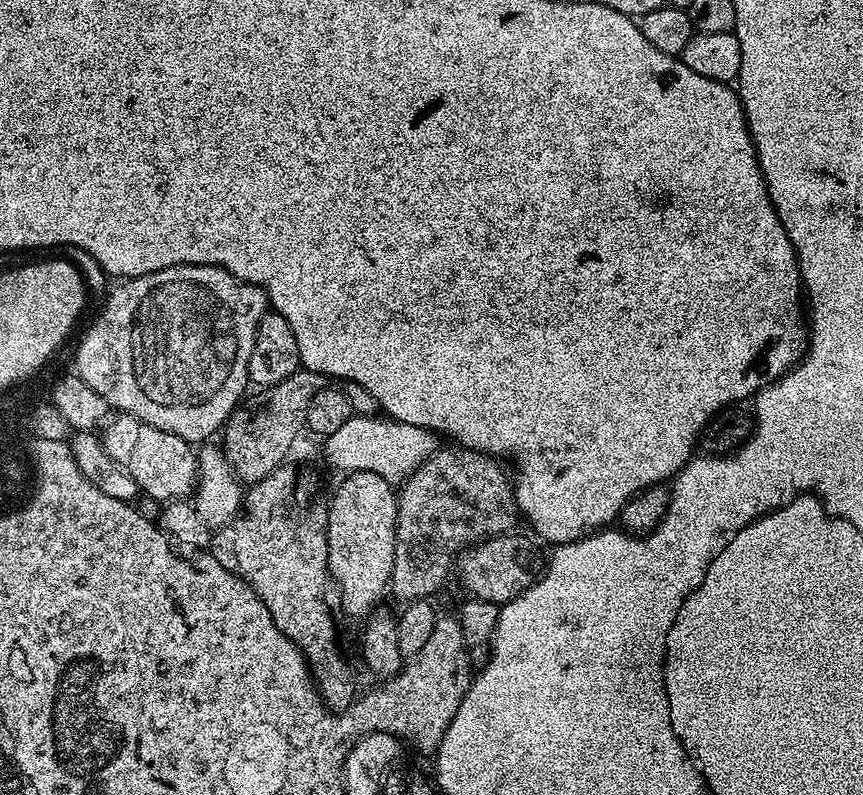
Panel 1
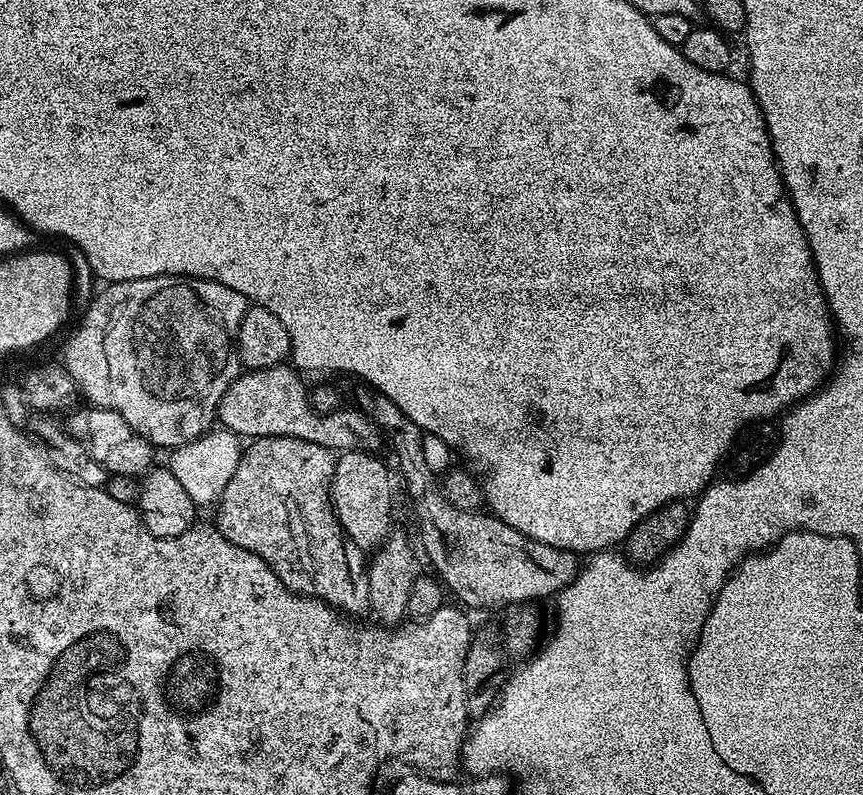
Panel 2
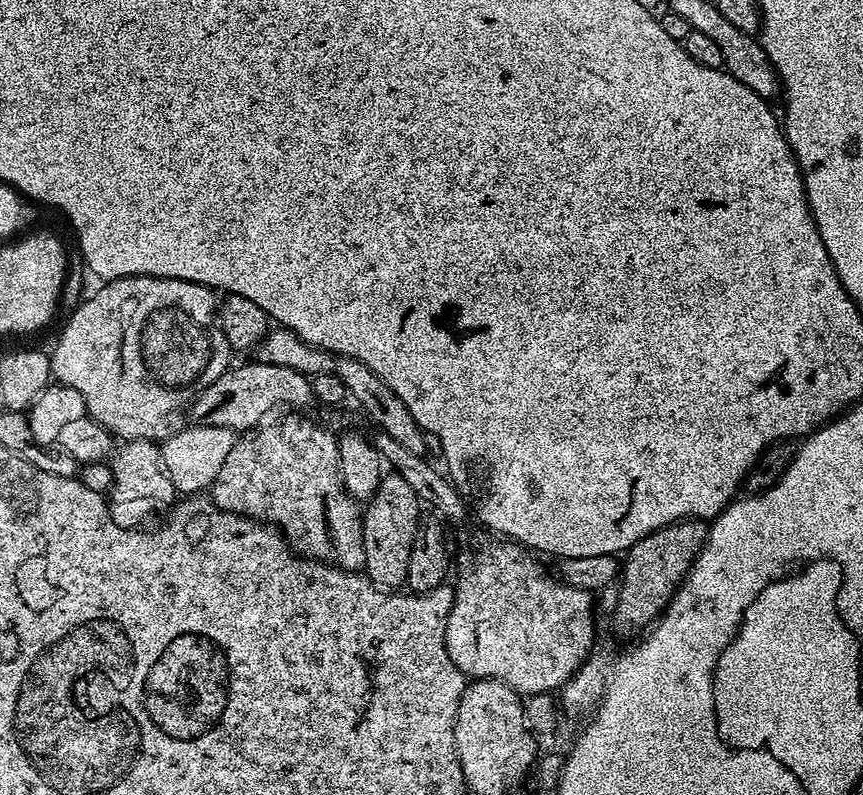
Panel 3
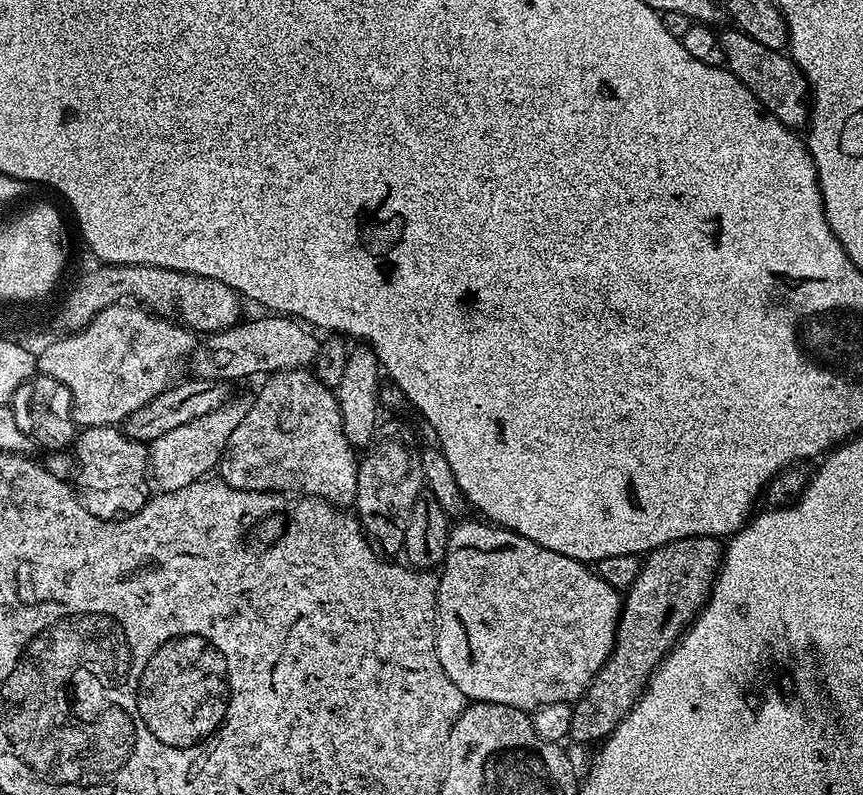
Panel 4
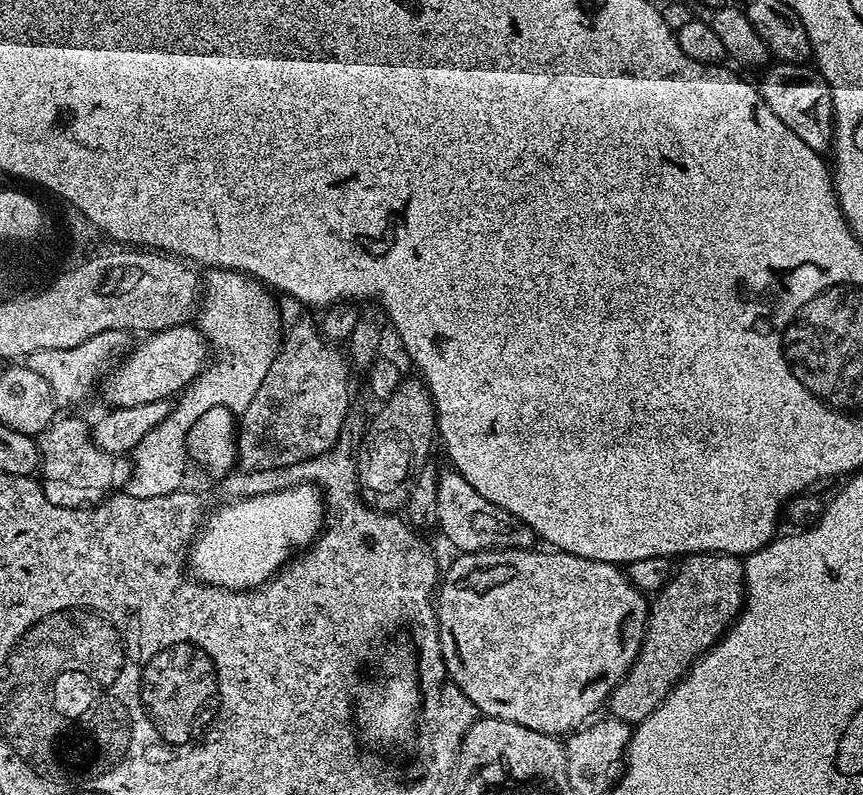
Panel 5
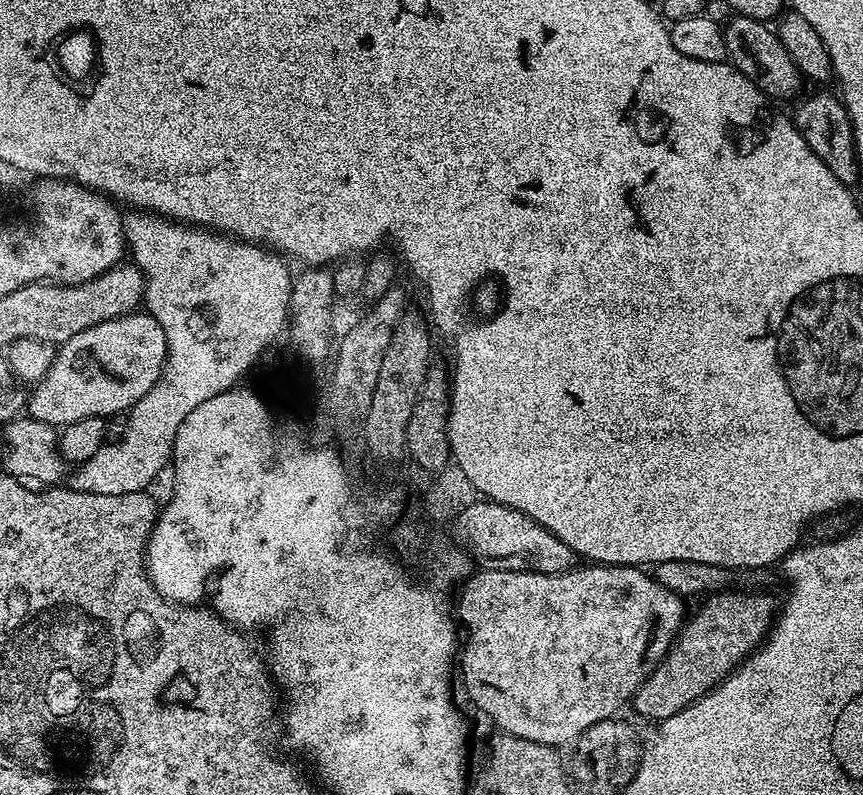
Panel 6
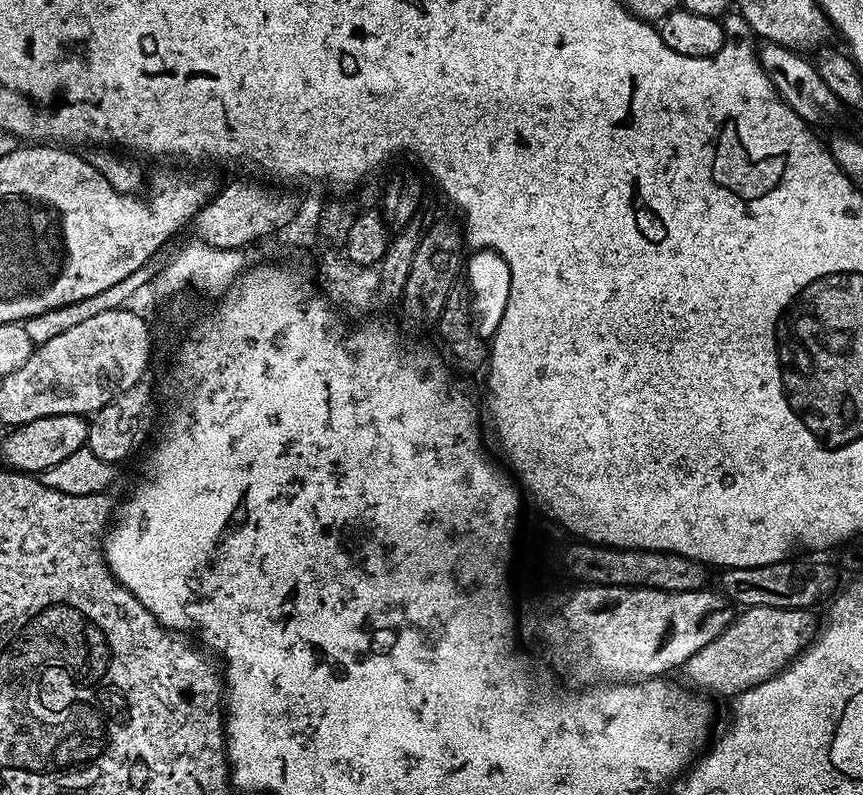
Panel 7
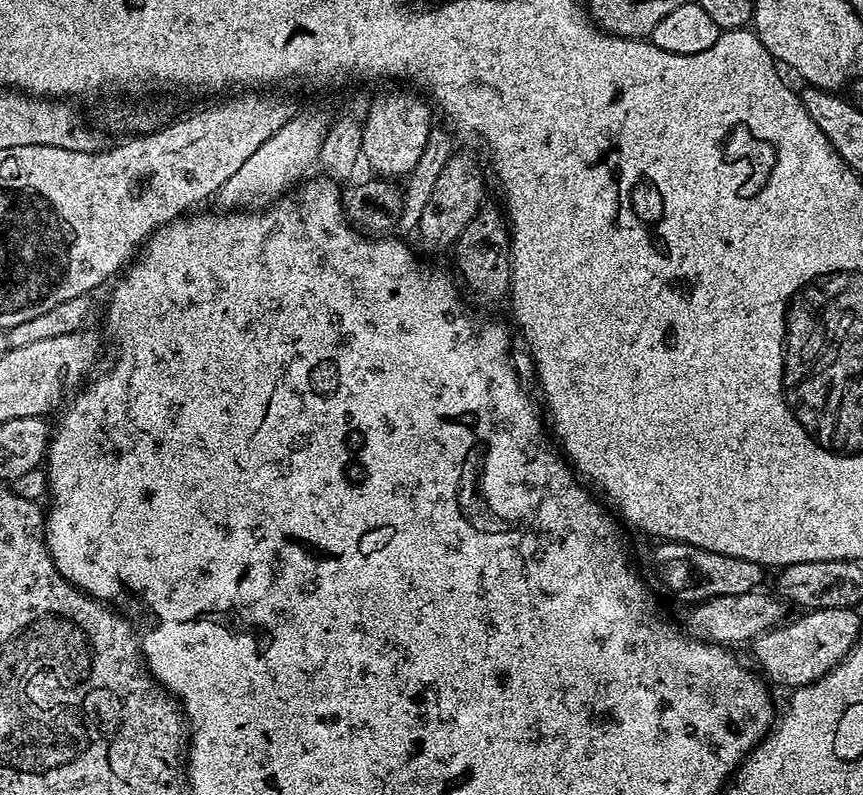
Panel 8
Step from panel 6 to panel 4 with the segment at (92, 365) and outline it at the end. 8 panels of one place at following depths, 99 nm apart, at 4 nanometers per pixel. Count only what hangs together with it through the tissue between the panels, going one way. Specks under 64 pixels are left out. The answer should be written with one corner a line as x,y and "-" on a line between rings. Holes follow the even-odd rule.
263,314
257,320
245,319
232,328
227,328
221,332
213,332
205,335
192,350
192,355
188,357
187,367
192,367
191,375
197,380
244,380
247,376
260,376
274,372
285,372
295,368
308,368
315,365
316,354
320,348
321,341
317,333
311,327
305,326
293,319
291,316
283,314

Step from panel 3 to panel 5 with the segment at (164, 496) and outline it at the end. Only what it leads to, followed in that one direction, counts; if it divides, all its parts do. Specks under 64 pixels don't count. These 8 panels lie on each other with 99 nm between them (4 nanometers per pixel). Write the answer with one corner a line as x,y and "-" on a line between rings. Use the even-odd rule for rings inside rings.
64,416
53,420
45,432
38,437
40,446
39,479
42,481
44,496
54,506
63,508
87,508
108,499
117,490
123,489
132,475
131,463
124,456
111,456
92,441
92,430
89,421
79,420
76,416

